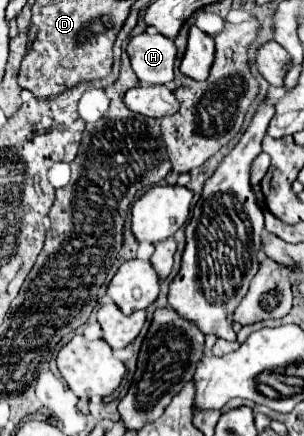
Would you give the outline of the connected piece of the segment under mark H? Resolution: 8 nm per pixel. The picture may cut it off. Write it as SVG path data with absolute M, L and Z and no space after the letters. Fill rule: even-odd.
M140 34L134 36L128 46L132 68L142 84L168 84L174 78L176 46L162 34Z

